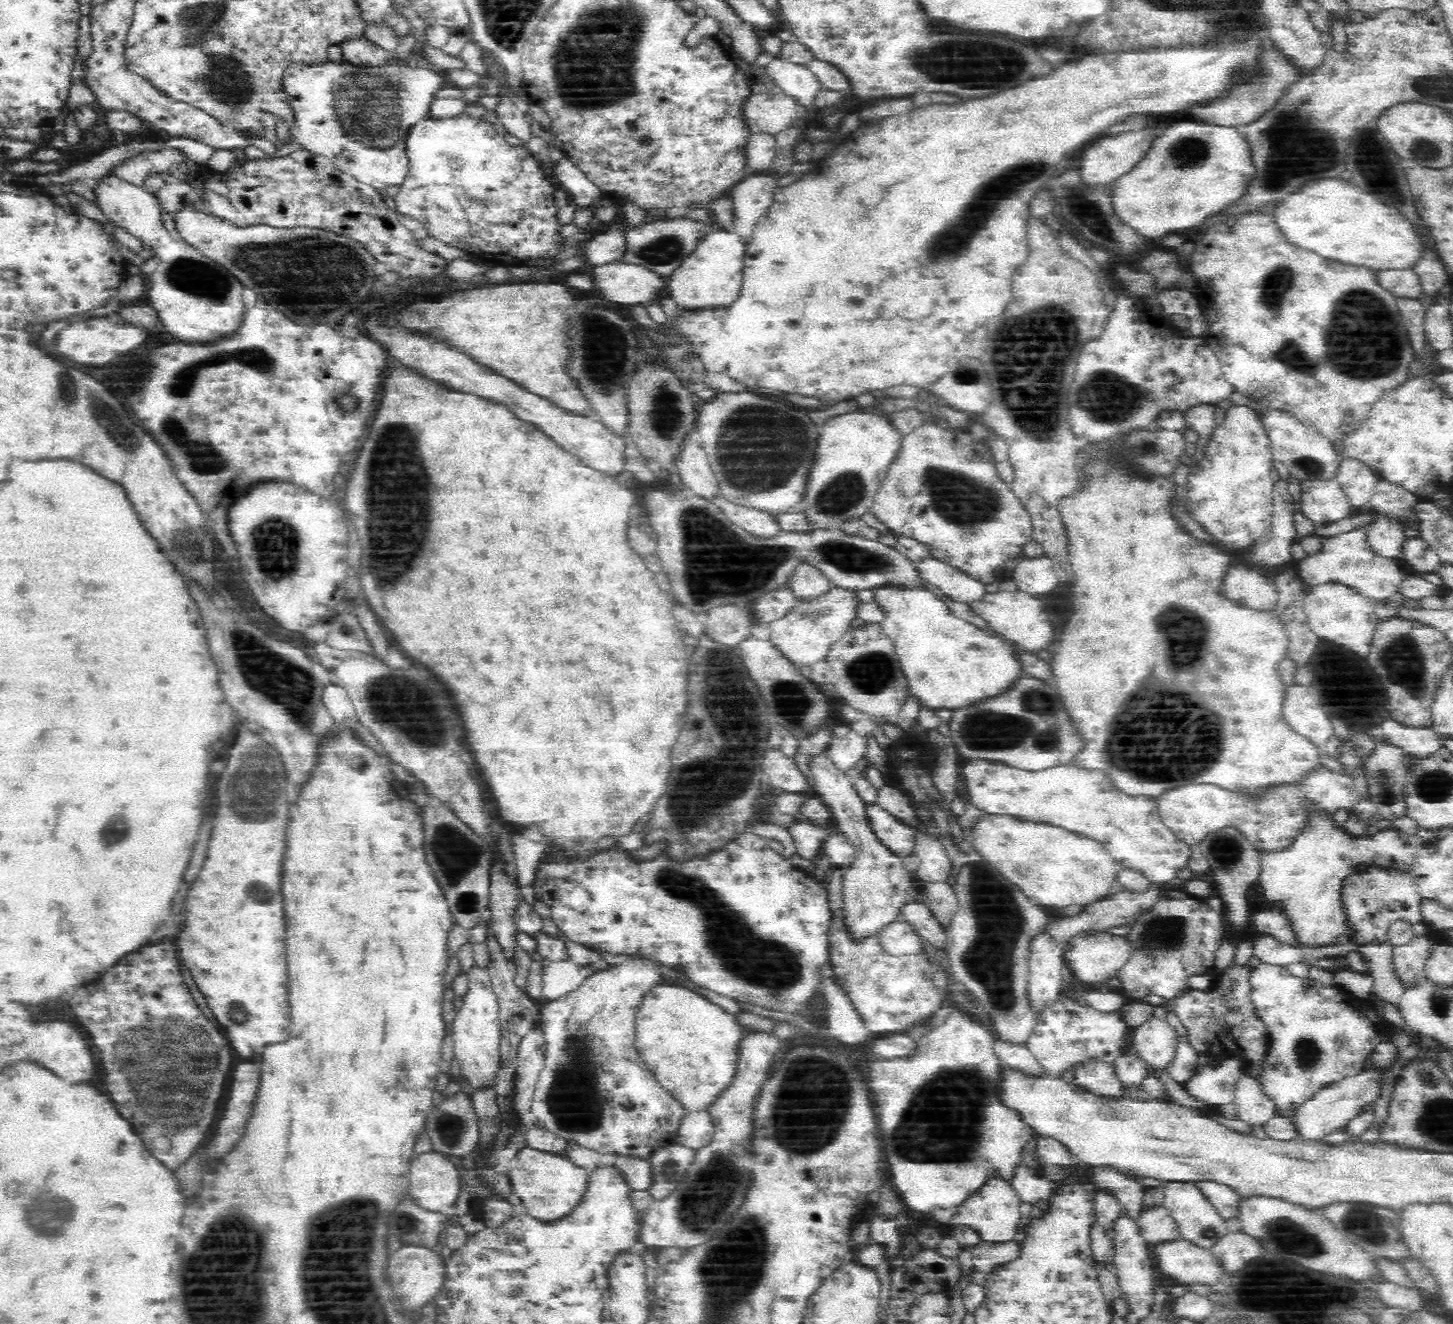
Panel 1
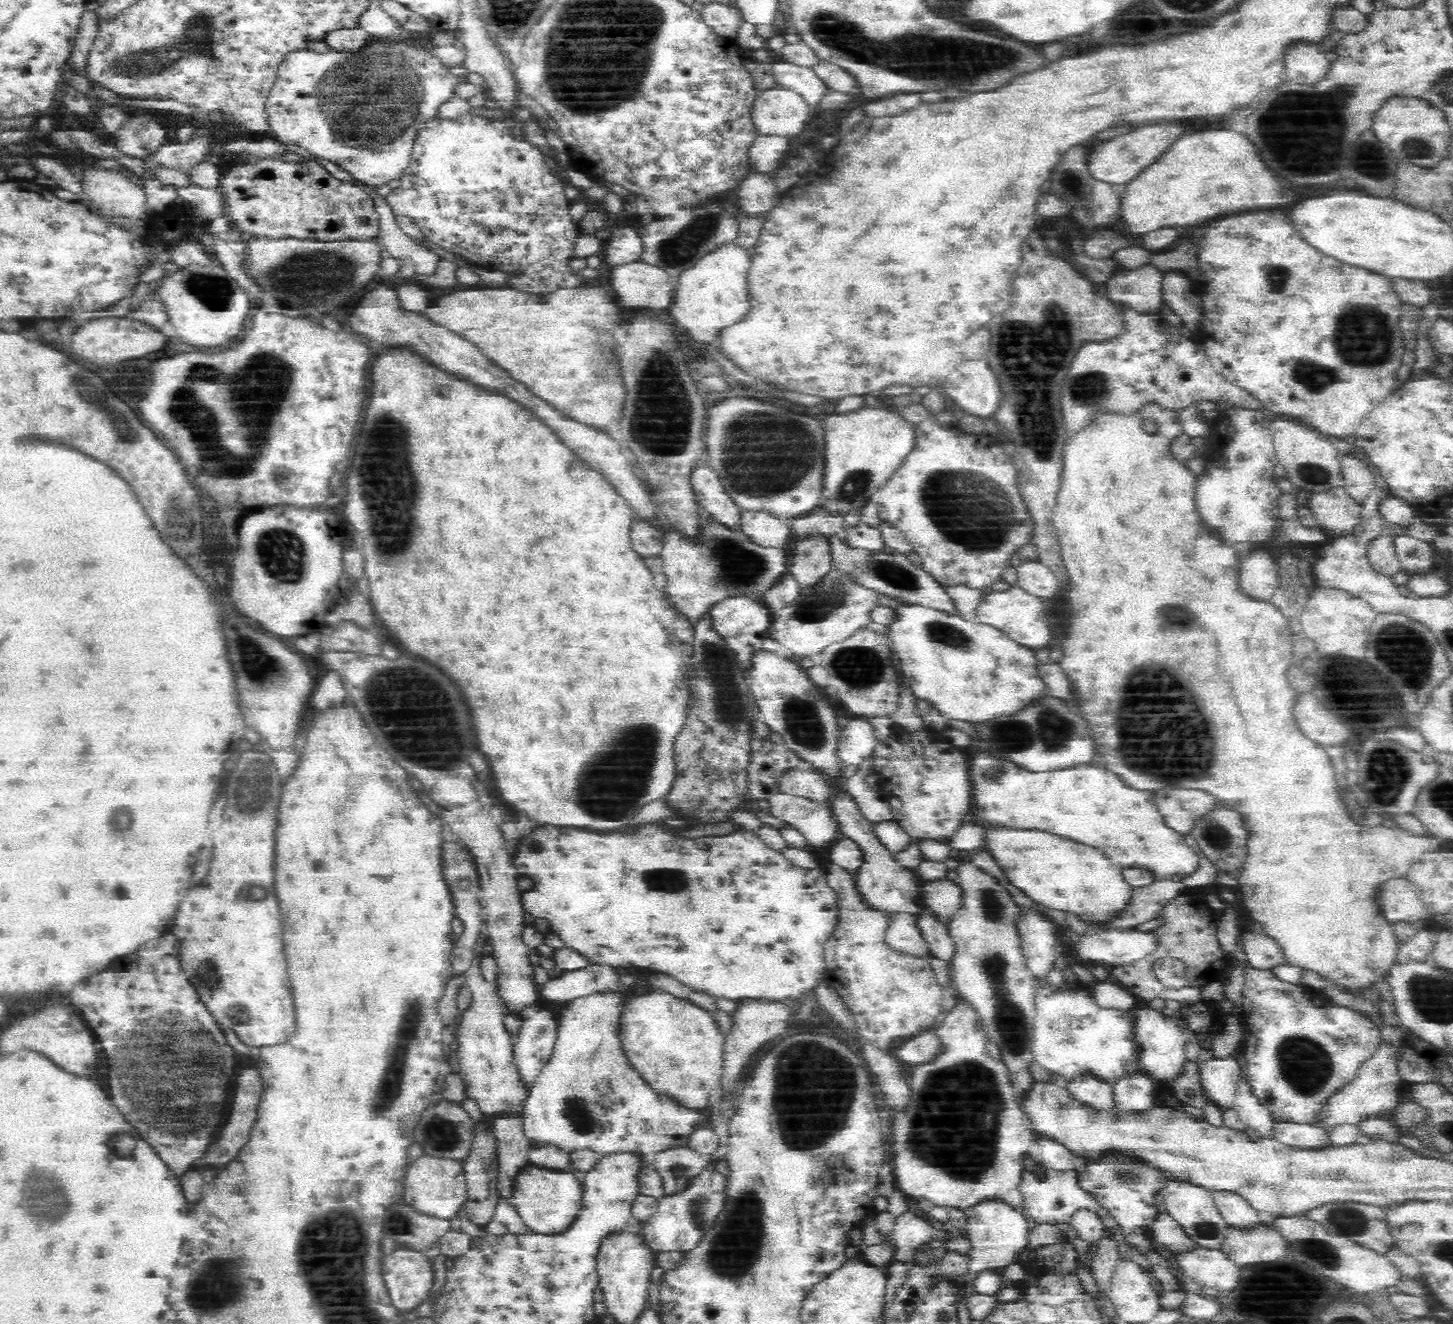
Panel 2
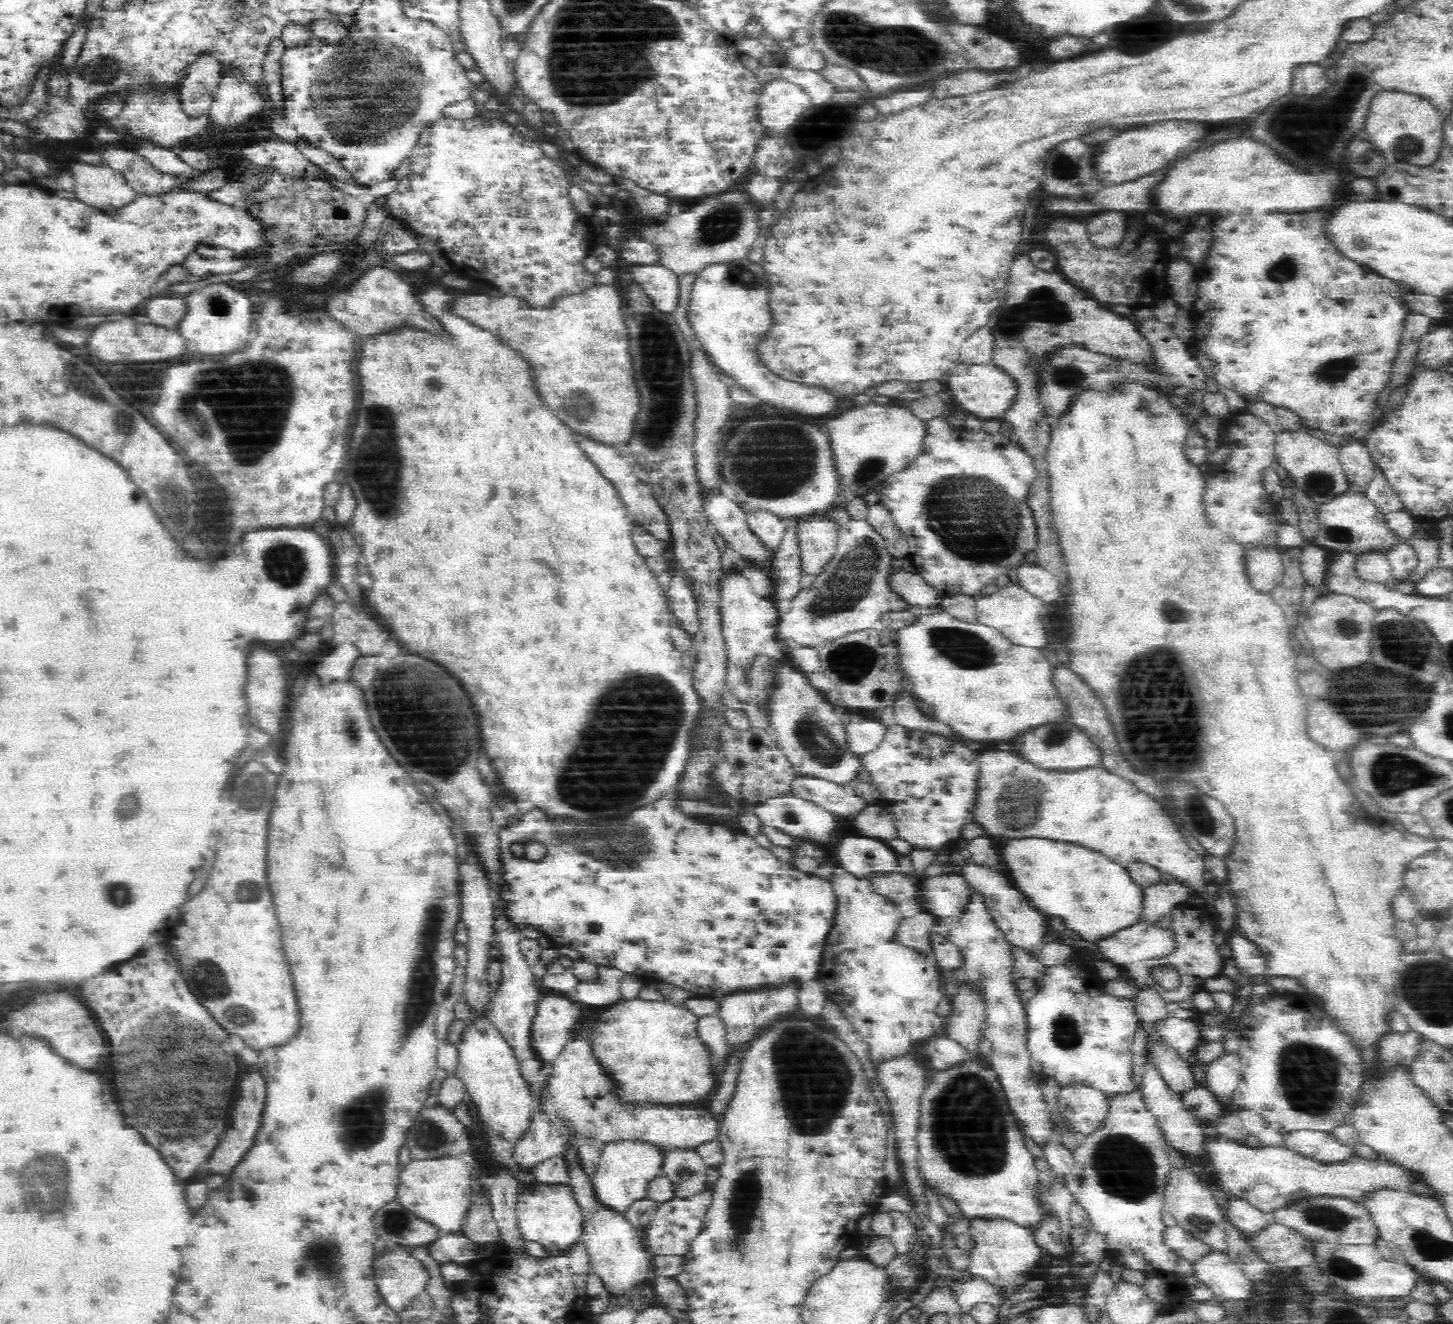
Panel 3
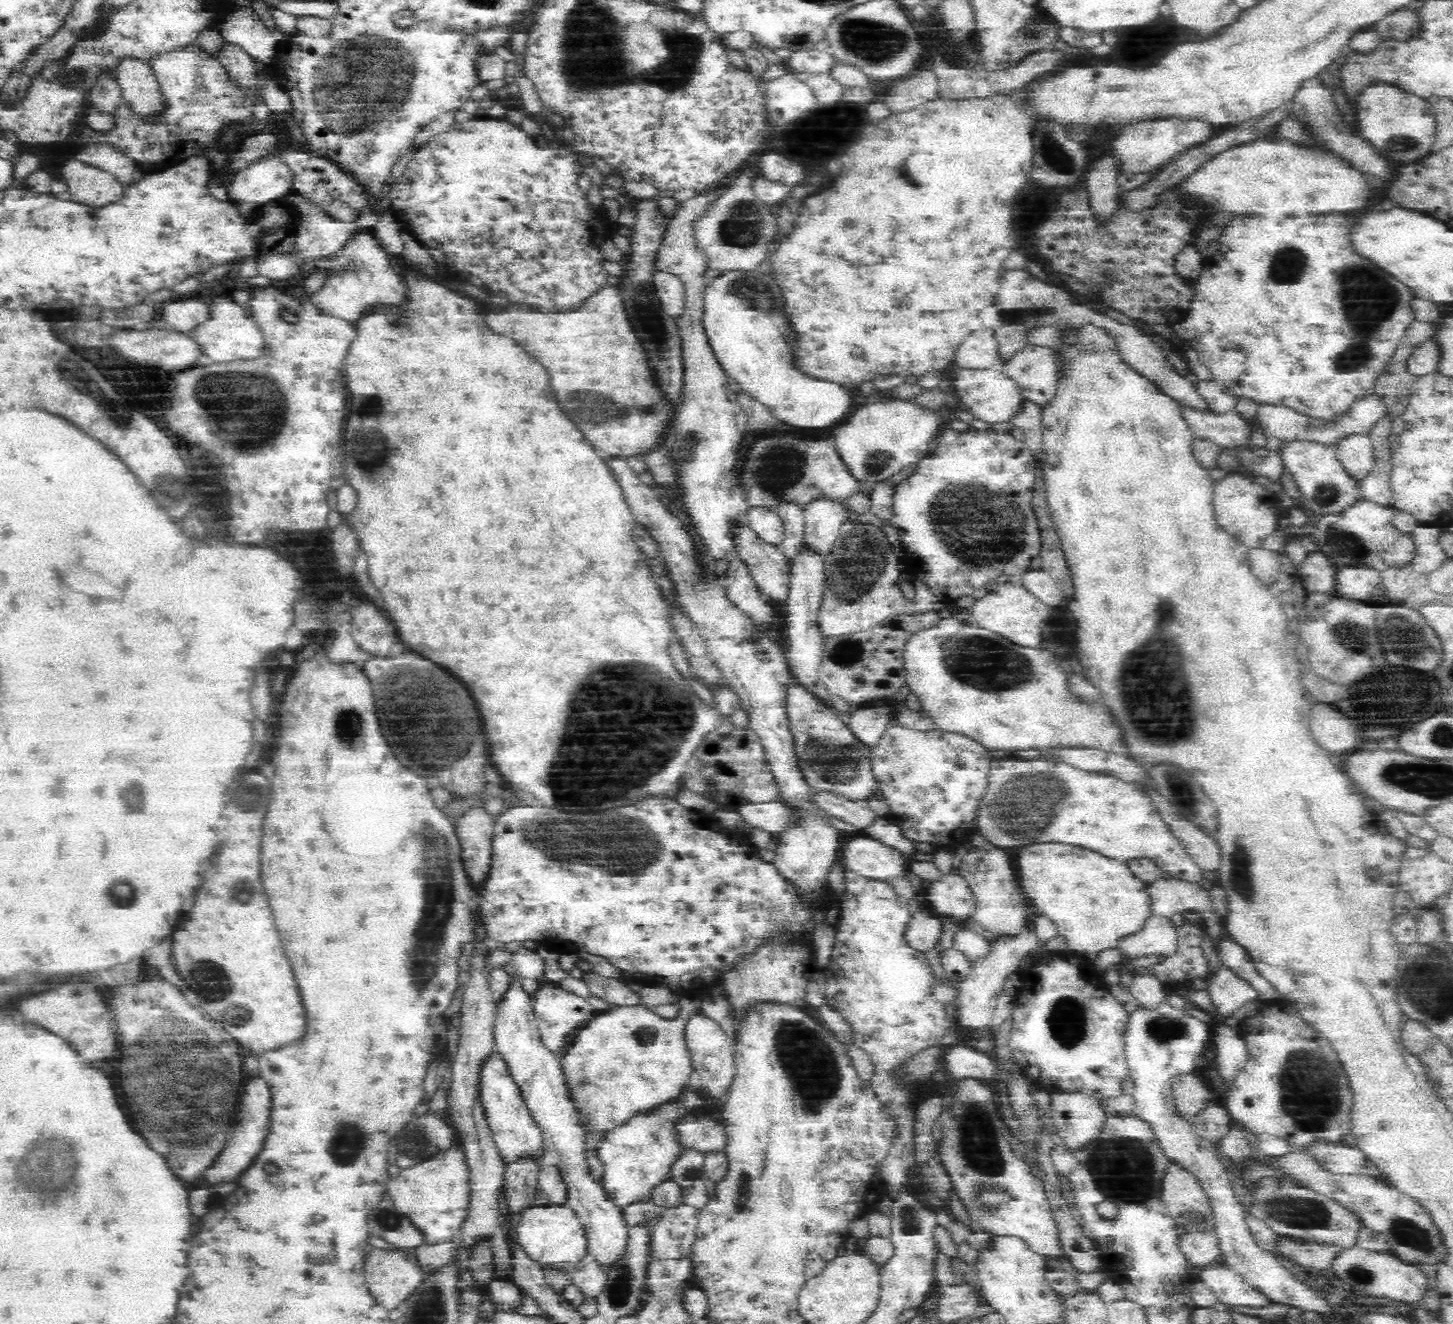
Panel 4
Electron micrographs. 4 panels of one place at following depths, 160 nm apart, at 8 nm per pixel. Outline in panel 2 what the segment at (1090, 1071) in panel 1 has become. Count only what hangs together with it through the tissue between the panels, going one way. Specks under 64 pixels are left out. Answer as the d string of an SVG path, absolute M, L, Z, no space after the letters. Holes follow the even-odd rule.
M1078 1076L1069 1080L1065 1090L1079 1104L1095 1112L1113 1112L1113 1086L1092 1076Z

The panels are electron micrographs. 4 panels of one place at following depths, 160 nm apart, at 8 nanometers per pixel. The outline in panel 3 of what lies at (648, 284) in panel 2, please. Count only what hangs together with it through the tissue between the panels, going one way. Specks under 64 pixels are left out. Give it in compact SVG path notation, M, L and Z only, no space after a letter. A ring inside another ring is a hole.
M637 265L629 268L630 278L635 278L662 312L674 312L680 296L678 274L664 265Z

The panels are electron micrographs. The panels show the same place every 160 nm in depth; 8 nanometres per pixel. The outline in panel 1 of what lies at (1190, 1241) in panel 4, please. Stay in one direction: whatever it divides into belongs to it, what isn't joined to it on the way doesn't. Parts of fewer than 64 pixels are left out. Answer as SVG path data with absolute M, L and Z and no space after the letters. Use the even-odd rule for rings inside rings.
M1163 1207L1145 1210L1137 1225L1148 1244L1157 1245L1183 1239L1179 1226Z

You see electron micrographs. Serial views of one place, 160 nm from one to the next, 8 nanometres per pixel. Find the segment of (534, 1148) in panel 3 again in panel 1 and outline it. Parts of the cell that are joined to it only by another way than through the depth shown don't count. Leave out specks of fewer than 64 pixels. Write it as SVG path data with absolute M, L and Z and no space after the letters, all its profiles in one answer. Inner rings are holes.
M635 958L631 961L626 961L621 965L610 966L609 969L604 969L596 973L594 977L586 979L585 983L570 994L558 998L555 1001L549 1001L541 1008L544 1036L547 1042L547 1053L545 1056L545 1065L541 1074L539 1075L538 1083L535 1087L532 1103L530 1103L530 1123L536 1125L538 1129L544 1129L546 1133L550 1133L561 1140L578 1144L583 1148L598 1151L599 1153L614 1154L617 1157L634 1157L639 1159L649 1159L656 1151L668 1148L676 1144L676 1138L679 1137L679 1128L683 1124L684 1118L690 1113L673 1094L668 1090L664 1090L652 1074L648 1074L644 1063L637 1056L636 1049L633 1045L634 1030L634 1014L636 1008L640 1004L640 1000L644 995L656 985L662 984L663 967L658 964L644 963L641 959Z

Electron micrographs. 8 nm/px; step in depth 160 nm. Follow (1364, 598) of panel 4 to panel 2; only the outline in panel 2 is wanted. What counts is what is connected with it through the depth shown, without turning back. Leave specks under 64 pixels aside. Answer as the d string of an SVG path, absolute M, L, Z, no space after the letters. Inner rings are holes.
M1378 537L1372 540L1367 546L1367 559L1370 568L1382 576L1391 578L1403 570L1402 565L1396 559L1391 537Z

